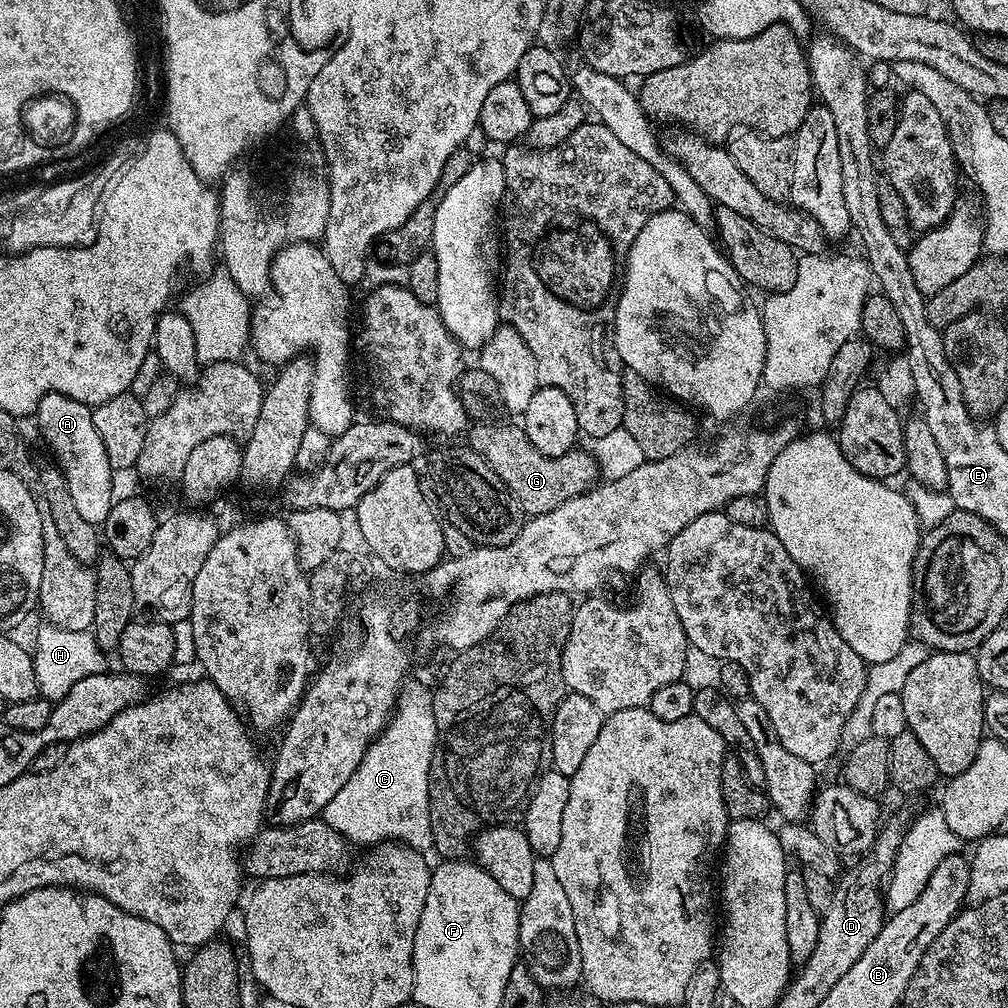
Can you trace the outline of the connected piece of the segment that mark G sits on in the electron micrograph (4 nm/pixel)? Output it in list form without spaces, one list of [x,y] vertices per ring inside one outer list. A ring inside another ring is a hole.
[[[476,422],[467,429],[467,447],[472,448],[502,478],[508,492],[519,502],[529,517],[546,514],[554,506],[562,506],[570,498],[582,495],[596,487],[602,469],[587,450],[573,450],[561,456],[547,456],[530,442],[523,427],[516,424],[492,424]]]

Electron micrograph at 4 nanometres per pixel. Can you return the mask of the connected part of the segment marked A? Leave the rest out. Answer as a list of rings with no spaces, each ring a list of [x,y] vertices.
[[[61,392],[44,395],[36,411],[36,419],[45,442],[54,454],[55,463],[67,480],[70,495],[77,504],[77,509],[86,522],[97,526],[112,509],[112,476],[114,469],[109,464],[109,456],[102,445],[101,435],[94,426],[92,408],[77,399]]]

